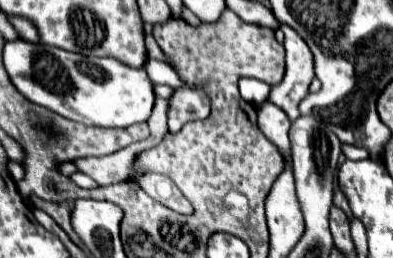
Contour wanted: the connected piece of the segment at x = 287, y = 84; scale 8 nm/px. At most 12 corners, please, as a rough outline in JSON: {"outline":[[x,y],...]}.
{"outline":[[287,24],[287,72],[269,100],[291,122],[297,104],[315,78],[315,62],[305,40]]}

